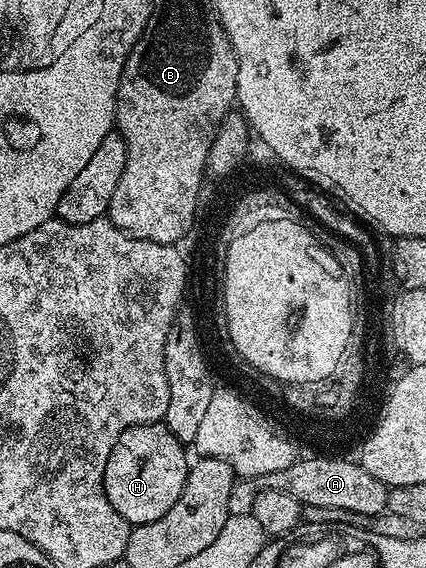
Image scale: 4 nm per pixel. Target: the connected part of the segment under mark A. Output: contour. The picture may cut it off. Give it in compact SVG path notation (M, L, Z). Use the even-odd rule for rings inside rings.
M316 455L313 459L297 458L286 469L278 473L266 473L255 477L241 478L230 489L229 515L250 515L254 497L262 489L285 491L293 495L304 507L322 506L323 508L348 509L353 513L378 515L388 511L388 493L390 488L378 477L366 473L359 462L348 459L331 459L328 455Z

